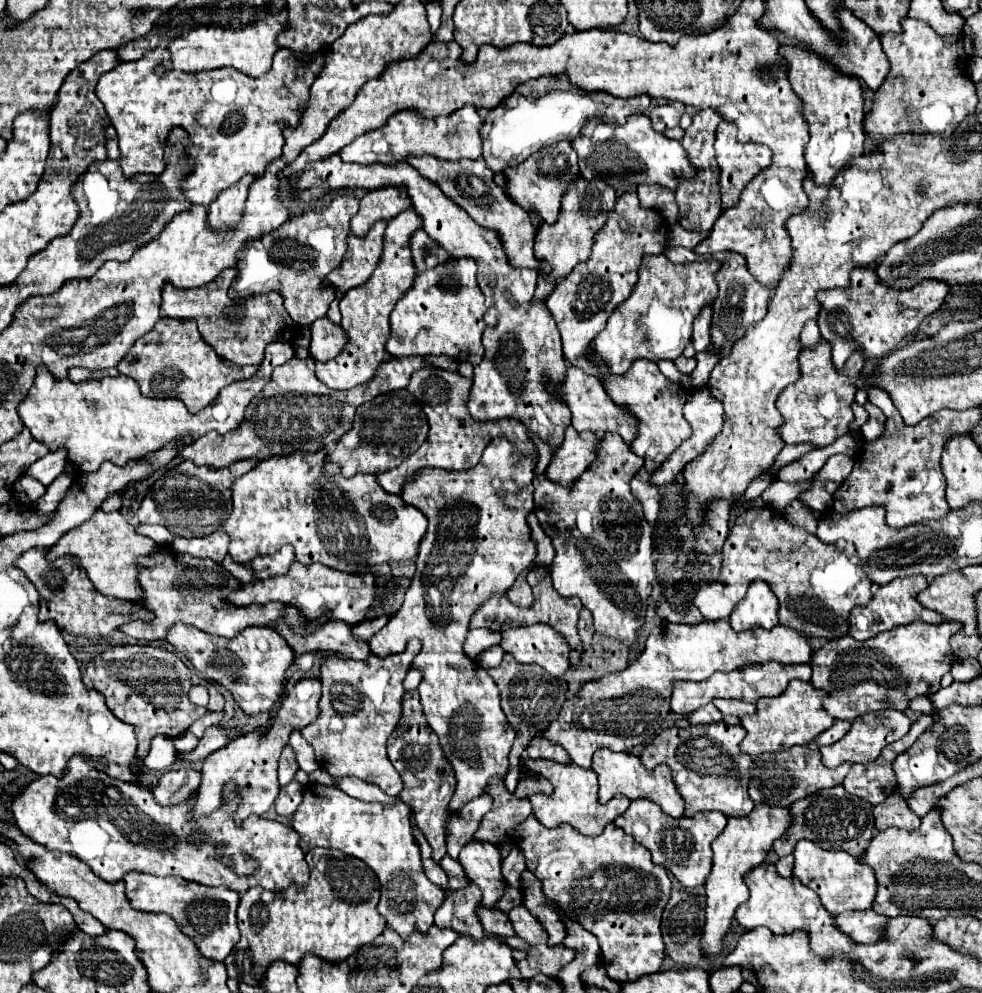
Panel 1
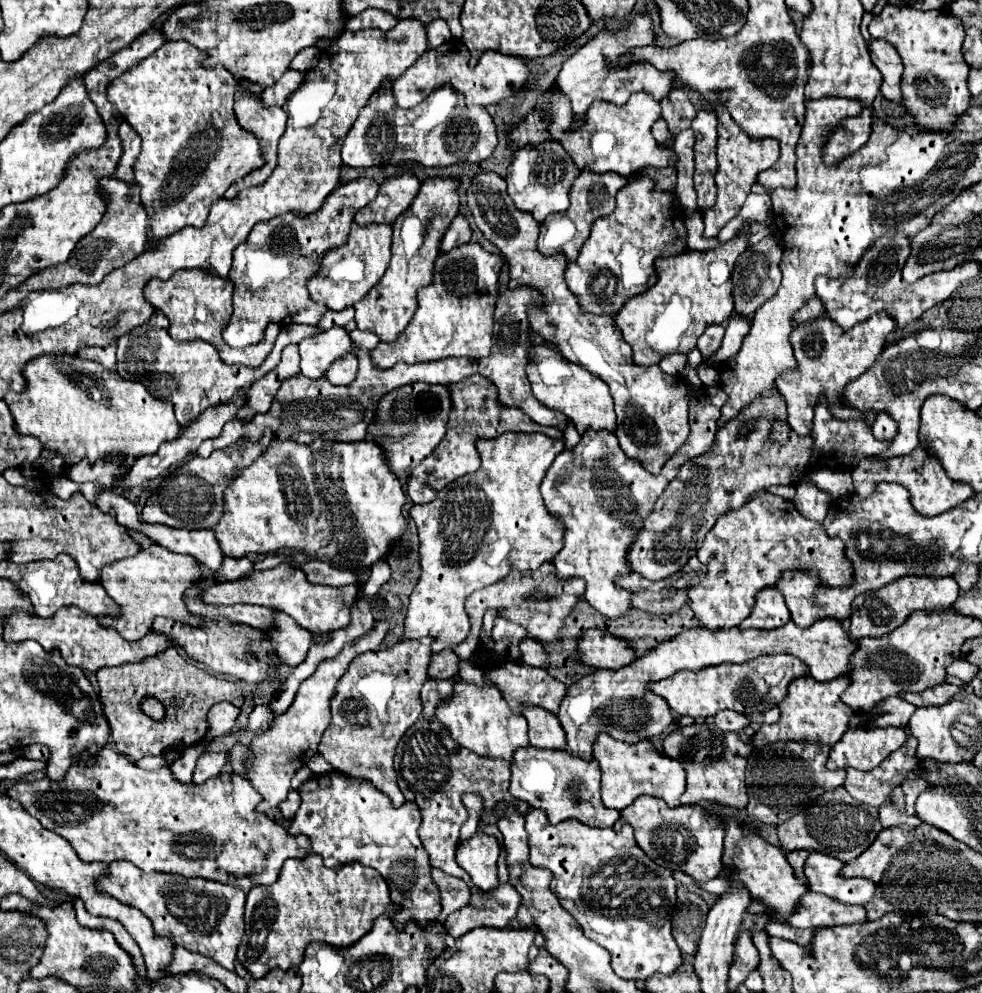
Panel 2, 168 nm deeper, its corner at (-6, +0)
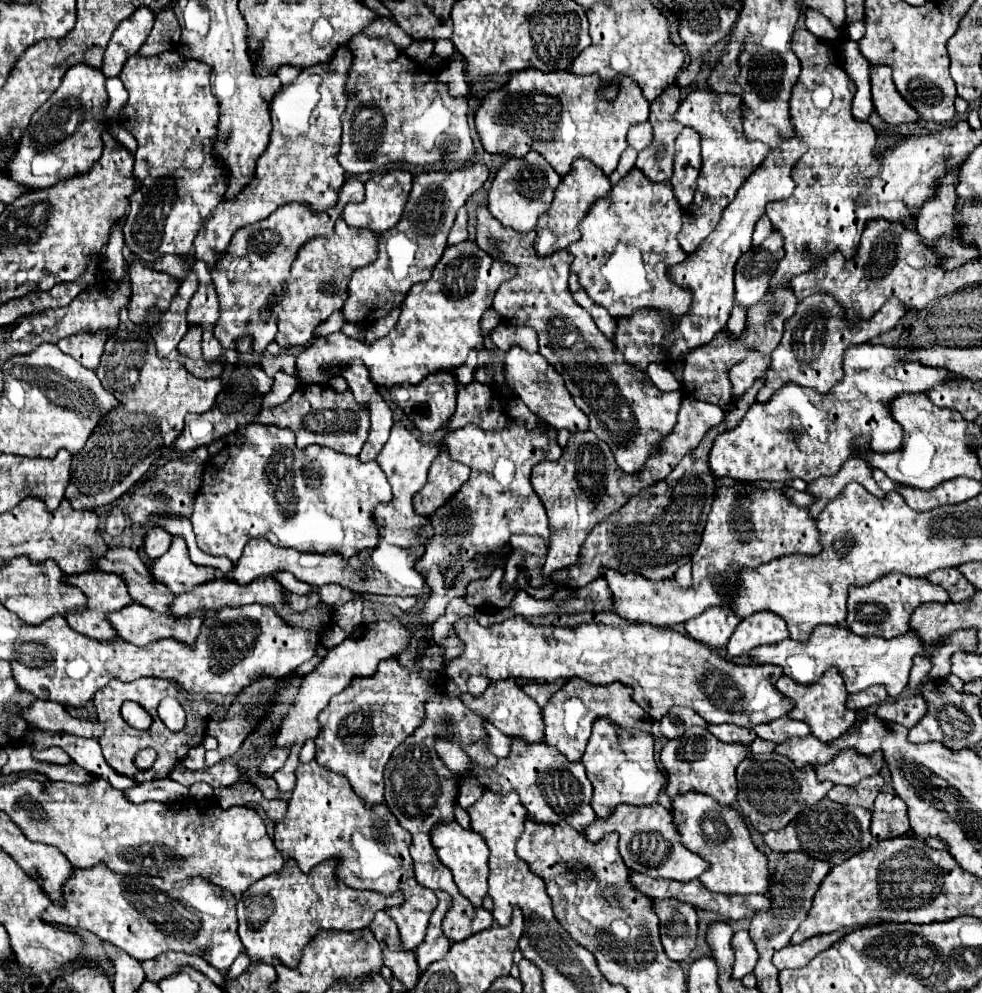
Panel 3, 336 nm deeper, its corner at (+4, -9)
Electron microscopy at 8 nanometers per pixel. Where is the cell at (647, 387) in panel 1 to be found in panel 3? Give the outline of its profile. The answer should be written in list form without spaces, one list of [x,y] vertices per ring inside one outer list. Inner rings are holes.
[[[486,206],[478,208],[476,224],[476,242],[492,258],[510,262],[518,268],[518,276],[506,282],[502,290],[496,292],[494,310],[514,326],[532,326],[538,332],[540,354],[562,374],[570,396],[590,420],[590,430],[604,440],[618,466],[632,474],[638,472],[648,456],[656,450],[660,442],[676,424],[676,414],[682,404],[682,392],[660,392],[646,372],[638,372],[632,364],[626,364],[622,354],[614,344],[602,336],[588,312],[578,306],[568,290],[568,276],[572,256],[567,249],[560,249],[553,254],[536,256],[534,246],[528,246],[528,240],[534,236],[514,232],[504,228]]]

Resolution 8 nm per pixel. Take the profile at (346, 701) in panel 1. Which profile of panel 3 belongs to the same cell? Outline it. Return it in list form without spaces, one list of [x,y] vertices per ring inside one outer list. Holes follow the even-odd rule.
[[[434,646],[434,654],[430,658],[428,656],[420,658],[412,668],[402,668],[398,660],[392,658],[392,660],[384,660],[374,676],[352,680],[352,684],[344,692],[334,696],[318,716],[324,730],[316,738],[316,748],[318,748],[316,762],[346,776],[354,792],[366,798],[368,808],[378,804],[384,798],[384,778],[382,778],[384,766],[390,760],[394,748],[402,744],[410,734],[414,734],[416,728],[420,728],[422,720],[426,718],[426,710],[424,710],[426,700],[444,692],[444,684],[442,684],[444,680],[440,678],[442,678],[442,648]],[[426,676],[434,676],[434,686],[426,680]]]

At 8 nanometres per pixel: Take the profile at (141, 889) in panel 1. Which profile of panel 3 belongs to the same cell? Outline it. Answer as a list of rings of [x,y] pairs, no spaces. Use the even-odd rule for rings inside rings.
[[[96,864],[86,870],[72,870],[70,878],[62,886],[64,900],[52,902],[42,912],[42,920],[48,924],[84,928],[140,962],[168,950],[200,954],[206,948],[204,958],[216,970],[226,972],[242,952],[242,942],[236,932],[236,900],[226,898],[226,912],[212,916],[196,910],[190,904],[190,894],[192,884],[186,888],[184,884],[166,884],[154,876],[122,876],[108,870],[106,864]]]

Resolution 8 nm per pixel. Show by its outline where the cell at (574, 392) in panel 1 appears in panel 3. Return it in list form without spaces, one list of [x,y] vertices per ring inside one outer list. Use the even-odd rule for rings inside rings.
[[[512,346],[506,352],[502,366],[504,366],[504,376],[506,376],[508,388],[512,388],[512,392],[530,408],[530,412],[534,412],[538,418],[542,418],[548,426],[552,426],[556,430],[566,428],[572,434],[588,430],[588,416],[574,404],[574,400],[570,398],[570,392],[564,388],[562,376],[550,364],[546,364],[544,356],[530,354],[530,352],[522,350],[520,346]]]

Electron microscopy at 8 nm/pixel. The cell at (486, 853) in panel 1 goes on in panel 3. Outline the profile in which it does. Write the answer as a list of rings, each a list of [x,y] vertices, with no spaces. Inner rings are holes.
[[[448,822],[448,824],[436,824],[430,830],[430,840],[432,840],[432,846],[436,848],[440,862],[444,866],[448,866],[450,872],[454,874],[460,894],[464,898],[468,898],[472,902],[472,906],[480,908],[482,900],[488,892],[488,880],[486,880],[488,878],[488,848],[486,848],[486,842],[482,840],[482,836],[478,836],[478,832],[474,832],[474,830],[462,828],[458,822]]]

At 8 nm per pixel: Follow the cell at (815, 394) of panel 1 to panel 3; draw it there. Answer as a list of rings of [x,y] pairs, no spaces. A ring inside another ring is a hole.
[[[816,294],[800,300],[794,316],[786,322],[782,342],[770,356],[766,384],[757,394],[758,402],[766,402],[778,388],[782,388],[788,382],[816,388],[822,394],[828,392],[838,380],[842,380],[842,354],[846,352],[846,348],[864,344],[870,338],[892,330],[908,310],[908,304],[902,304],[900,300],[888,300],[870,320],[852,322],[846,316],[846,308],[842,308],[842,304],[838,304],[838,300],[834,300],[828,294]]]

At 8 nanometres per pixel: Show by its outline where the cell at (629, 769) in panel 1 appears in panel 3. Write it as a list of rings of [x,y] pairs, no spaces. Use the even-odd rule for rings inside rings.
[[[596,720],[586,752],[582,756],[586,776],[594,786],[592,808],[598,818],[608,818],[618,804],[646,806],[658,800],[658,792],[664,788],[664,774],[654,762],[654,736],[642,730],[614,728],[606,720]]]

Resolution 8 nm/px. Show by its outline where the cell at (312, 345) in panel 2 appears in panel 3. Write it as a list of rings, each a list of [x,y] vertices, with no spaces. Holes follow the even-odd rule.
[[[476,242],[448,246],[442,260],[436,264],[428,282],[416,284],[404,298],[402,314],[394,330],[376,340],[360,342],[334,332],[326,338],[316,338],[314,344],[298,354],[298,374],[302,384],[326,384],[328,376],[322,368],[326,362],[360,358],[370,370],[372,382],[384,388],[408,382],[418,384],[428,374],[442,368],[458,368],[464,364],[470,350],[482,350],[484,338],[480,334],[480,316],[492,306],[494,294],[504,280],[516,276],[512,264],[494,260],[478,248]]]

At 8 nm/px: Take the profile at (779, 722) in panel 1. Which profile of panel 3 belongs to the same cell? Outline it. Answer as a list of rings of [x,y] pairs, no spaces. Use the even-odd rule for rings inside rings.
[[[830,668],[826,670],[818,682],[814,684],[798,684],[794,680],[790,680],[788,676],[782,676],[778,682],[776,682],[776,688],[792,698],[796,702],[794,710],[790,712],[790,718],[794,720],[802,720],[806,724],[810,724],[812,728],[812,736],[816,736],[818,740],[836,740],[842,732],[846,732],[854,722],[856,722],[856,712],[846,708],[846,698],[848,698],[848,692],[844,688],[844,682],[842,682],[842,676],[838,672],[838,668]]]

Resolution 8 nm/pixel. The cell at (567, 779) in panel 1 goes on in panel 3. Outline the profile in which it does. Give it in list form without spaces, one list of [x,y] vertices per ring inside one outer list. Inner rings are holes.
[[[512,738],[510,754],[506,758],[500,758],[498,764],[490,770],[472,768],[472,774],[484,788],[490,788],[492,792],[508,794],[516,790],[526,812],[534,816],[534,820],[542,820],[544,824],[558,824],[562,820],[582,832],[596,818],[590,806],[592,784],[584,774],[584,766],[580,762],[566,760],[566,756],[544,742],[530,744],[526,740]]]

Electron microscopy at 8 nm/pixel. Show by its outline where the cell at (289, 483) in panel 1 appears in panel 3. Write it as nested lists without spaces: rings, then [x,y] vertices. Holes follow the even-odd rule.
[[[250,422],[236,436],[234,444],[224,446],[222,452],[208,458],[204,464],[202,484],[190,516],[200,550],[212,556],[226,556],[236,562],[242,556],[244,544],[256,536],[270,540],[274,546],[294,548],[298,552],[338,552],[344,558],[376,546],[378,530],[372,512],[376,504],[386,504],[392,498],[386,474],[376,462],[360,462],[354,456],[346,456],[324,446],[300,450],[294,444],[294,432],[280,426]]]

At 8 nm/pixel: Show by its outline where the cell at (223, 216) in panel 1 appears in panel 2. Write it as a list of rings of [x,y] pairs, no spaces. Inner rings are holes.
[[[240,85],[240,91],[236,93],[236,103],[234,103],[234,111],[236,117],[240,121],[240,125],[248,131],[252,131],[264,147],[264,159],[266,165],[252,171],[250,175],[246,175],[246,181],[236,181],[226,193],[226,199],[234,199],[246,185],[248,185],[248,177],[262,177],[262,183],[268,179],[268,175],[274,171],[276,167],[276,147],[278,147],[278,139],[284,133],[286,127],[286,113],[282,107],[264,107],[258,103],[256,93],[250,93],[244,85]]]

